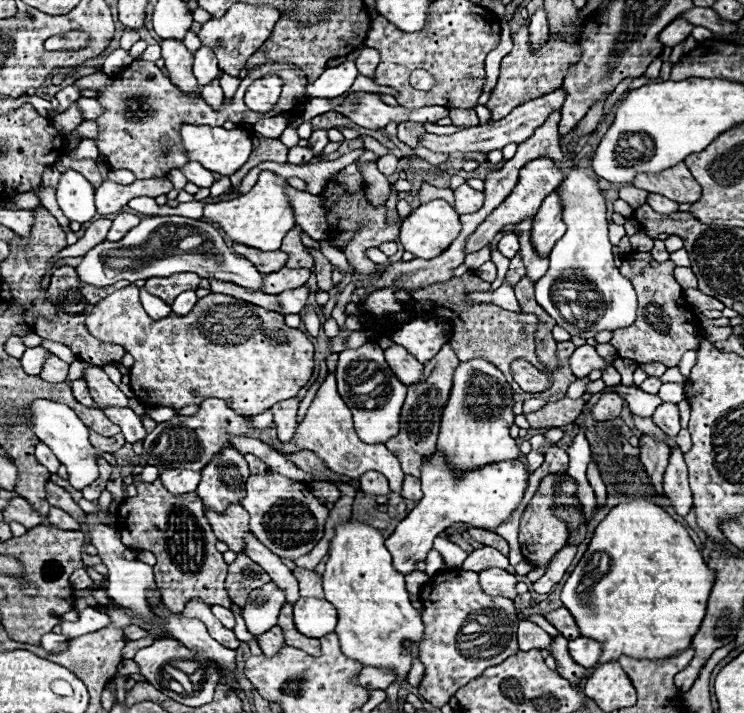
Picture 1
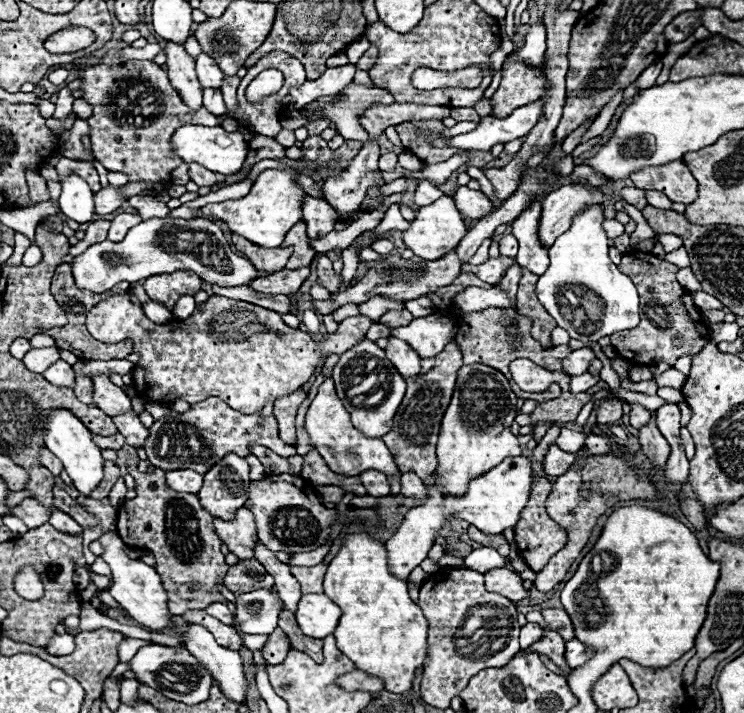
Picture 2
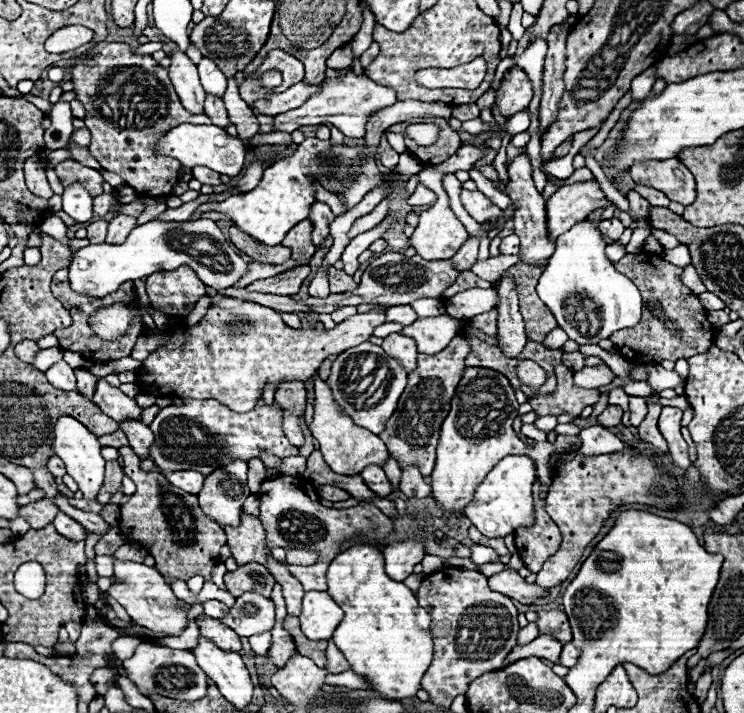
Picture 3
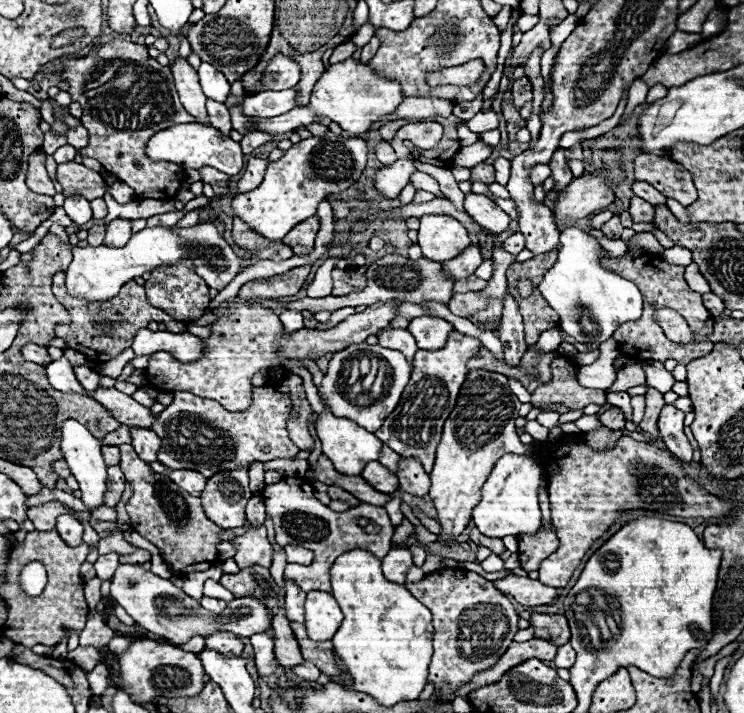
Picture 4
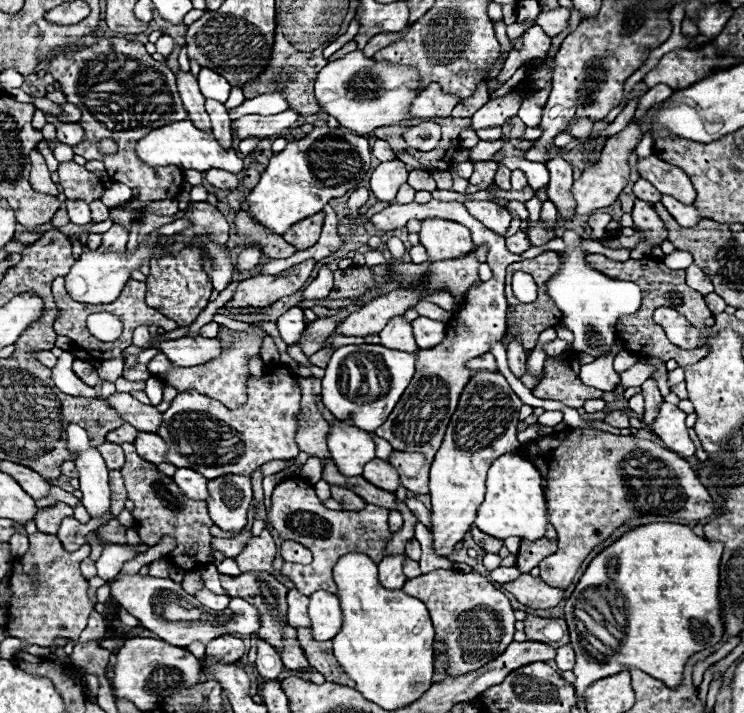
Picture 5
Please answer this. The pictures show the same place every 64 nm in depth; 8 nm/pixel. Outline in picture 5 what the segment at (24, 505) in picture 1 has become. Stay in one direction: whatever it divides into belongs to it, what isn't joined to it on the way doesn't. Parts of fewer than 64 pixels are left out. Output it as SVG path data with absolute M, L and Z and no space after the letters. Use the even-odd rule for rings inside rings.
M58 502L52 508L40 508L34 514L34 522L36 522L40 532L56 534L62 518L66 518L66 516L72 516L72 508L68 504L64 504L64 502Z

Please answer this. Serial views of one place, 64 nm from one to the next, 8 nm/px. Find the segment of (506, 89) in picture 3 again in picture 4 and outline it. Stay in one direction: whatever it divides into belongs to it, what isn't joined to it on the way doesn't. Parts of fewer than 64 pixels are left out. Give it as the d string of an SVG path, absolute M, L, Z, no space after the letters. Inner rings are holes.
M522 76L522 78L514 80L512 86L510 86L510 104L512 104L516 110L520 110L520 108L522 108L526 102L530 102L530 100L532 100L532 86L530 86L528 78Z

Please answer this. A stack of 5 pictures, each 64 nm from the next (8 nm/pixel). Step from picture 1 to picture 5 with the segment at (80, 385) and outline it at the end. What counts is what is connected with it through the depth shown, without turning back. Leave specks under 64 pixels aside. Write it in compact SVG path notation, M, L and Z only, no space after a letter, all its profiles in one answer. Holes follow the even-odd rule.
M74 360L74 372L80 380L84 380L84 384L88 386L98 386L100 378L96 374L96 368L90 366L88 362L82 362L82 360Z

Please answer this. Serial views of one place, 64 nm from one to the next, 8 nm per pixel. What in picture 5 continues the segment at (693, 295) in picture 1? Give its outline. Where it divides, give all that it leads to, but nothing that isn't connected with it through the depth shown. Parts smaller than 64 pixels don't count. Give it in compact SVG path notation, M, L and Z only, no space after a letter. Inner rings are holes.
M714 292L706 294L706 306L710 308L710 312L712 312L714 316L718 316L720 312L724 312L724 310L726 310L726 302L724 302L720 296L716 296Z

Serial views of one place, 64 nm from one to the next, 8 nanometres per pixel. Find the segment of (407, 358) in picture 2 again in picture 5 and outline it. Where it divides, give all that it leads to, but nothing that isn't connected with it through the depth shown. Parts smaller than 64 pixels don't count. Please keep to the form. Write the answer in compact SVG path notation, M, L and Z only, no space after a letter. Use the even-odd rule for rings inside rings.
M402 316L392 318L386 328L378 334L380 344L392 350L402 350L402 352L416 352L416 342L412 336L412 326L410 322L404 322Z

